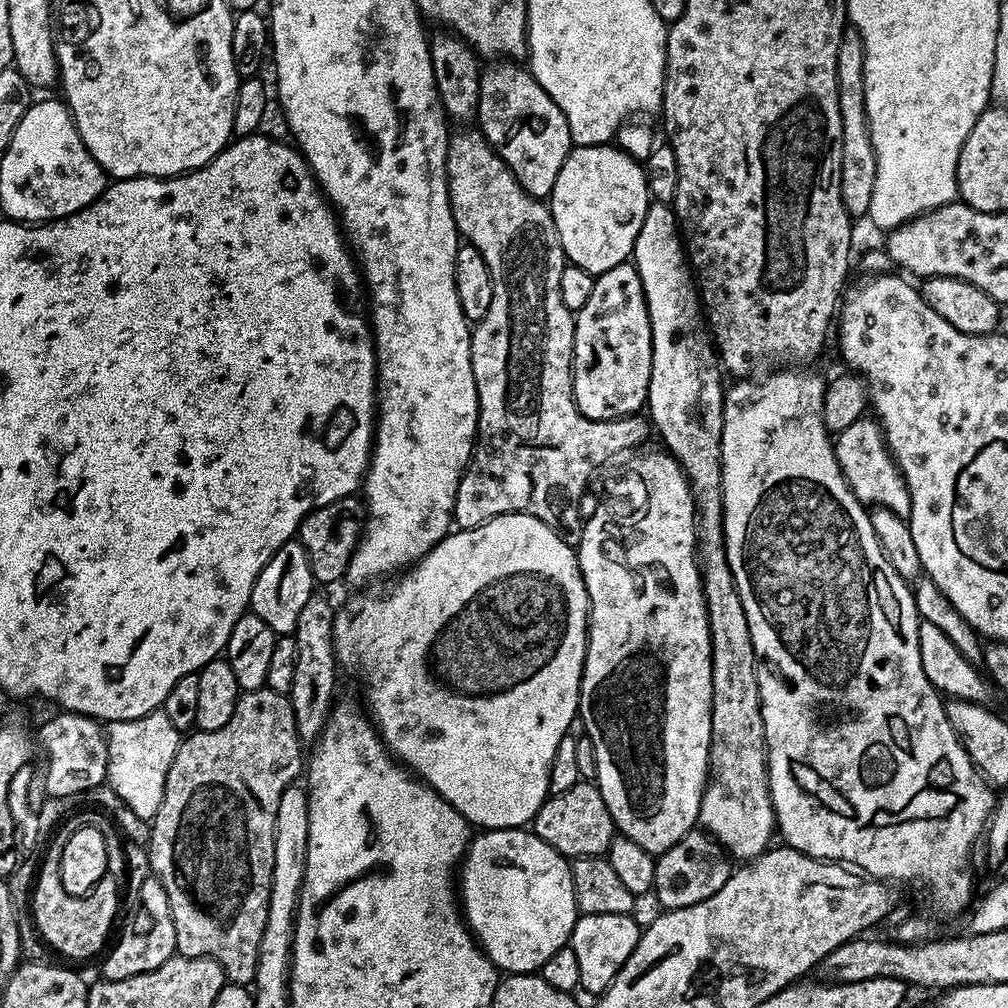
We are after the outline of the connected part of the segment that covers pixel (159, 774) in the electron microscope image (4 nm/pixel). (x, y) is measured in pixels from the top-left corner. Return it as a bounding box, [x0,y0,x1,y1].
[107,710,182,822]

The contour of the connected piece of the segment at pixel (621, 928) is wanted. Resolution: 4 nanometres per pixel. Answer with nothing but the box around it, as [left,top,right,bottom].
[570,914,641,994]

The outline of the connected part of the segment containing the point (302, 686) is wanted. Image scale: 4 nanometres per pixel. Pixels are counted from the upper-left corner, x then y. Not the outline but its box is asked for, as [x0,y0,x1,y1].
[290,594,338,742]

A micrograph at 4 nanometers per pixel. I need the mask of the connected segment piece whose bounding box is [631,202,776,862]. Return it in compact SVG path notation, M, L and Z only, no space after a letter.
M649 203L642 230L638 230L638 238L632 247L631 259L642 278L652 331L652 377L646 412L654 425L655 435L656 432L660 435L659 443L684 469L696 504L696 555L700 580L704 583L712 643L710 775L700 803L699 823L733 857L736 855L740 862L751 862L767 852L773 843L776 814L772 811L772 795L768 789L768 743L760 709L758 661L742 598L724 549L724 487L720 485L720 459L726 384L720 381L722 368L714 341L702 323L698 285L686 263L686 245L678 231L676 214L667 203Z

